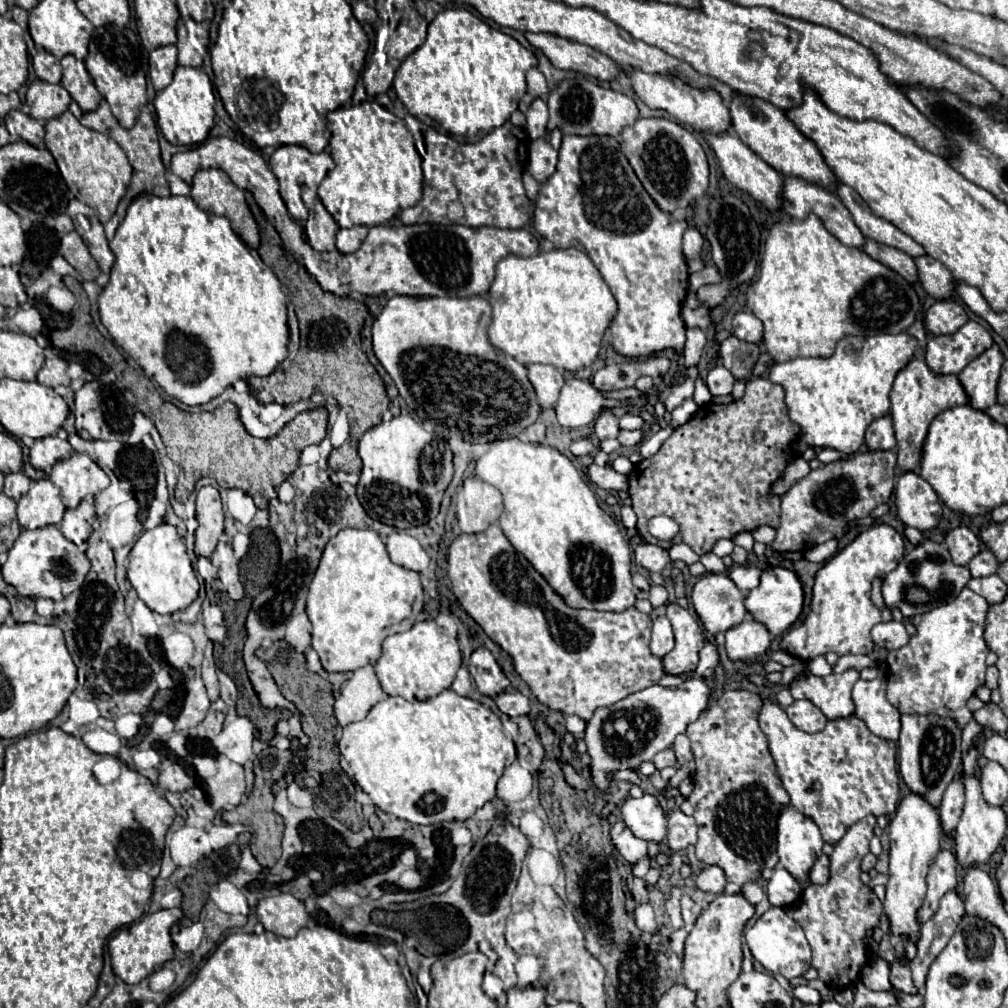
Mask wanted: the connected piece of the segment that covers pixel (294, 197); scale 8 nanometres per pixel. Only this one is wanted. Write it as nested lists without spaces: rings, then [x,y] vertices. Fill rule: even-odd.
[[[280,146],[272,156],[270,156],[270,168],[276,174],[278,182],[280,182],[280,196],[288,208],[288,212],[292,214],[294,220],[304,222],[310,214],[312,204],[316,202],[316,188],[318,184],[324,180],[324,176],[328,174],[330,168],[334,168],[334,160],[328,152],[320,152],[320,154],[312,154],[302,146]]]

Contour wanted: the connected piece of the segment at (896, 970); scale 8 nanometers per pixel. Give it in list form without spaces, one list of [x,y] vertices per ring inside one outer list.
[[[894,960],[894,962],[890,964],[890,968],[892,968],[890,982],[892,982],[898,990],[908,992],[908,994],[916,994],[916,992],[918,992],[918,988],[916,988],[916,986],[912,984],[912,980],[910,980],[910,968],[908,968],[906,962]]]

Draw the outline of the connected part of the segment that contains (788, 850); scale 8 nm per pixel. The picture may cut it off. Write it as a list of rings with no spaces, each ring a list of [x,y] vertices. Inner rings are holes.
[[[792,806],[782,808],[778,820],[778,856],[780,864],[798,880],[808,882],[808,874],[822,854],[822,836],[812,820]]]

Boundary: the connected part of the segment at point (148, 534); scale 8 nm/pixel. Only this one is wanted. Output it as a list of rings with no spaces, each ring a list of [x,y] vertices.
[[[160,524],[146,530],[128,556],[128,580],[136,590],[138,598],[158,614],[174,614],[176,610],[188,608],[198,596],[198,580],[192,570],[192,560],[186,554],[182,536],[170,524]]]

